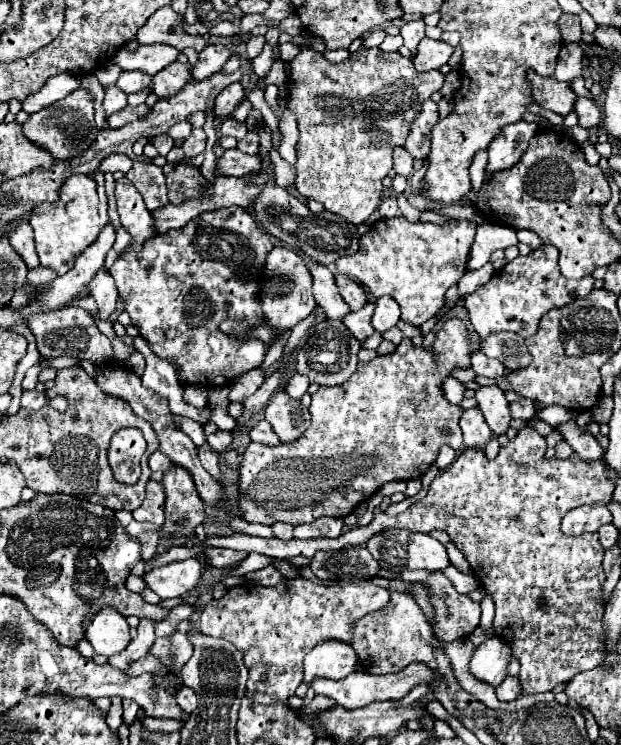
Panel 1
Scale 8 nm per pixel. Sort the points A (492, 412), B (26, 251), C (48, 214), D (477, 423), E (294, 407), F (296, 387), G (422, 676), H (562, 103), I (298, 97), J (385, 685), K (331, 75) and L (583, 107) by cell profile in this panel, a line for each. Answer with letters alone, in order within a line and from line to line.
A
B
C
D
E
F
G J
H
I K
L

